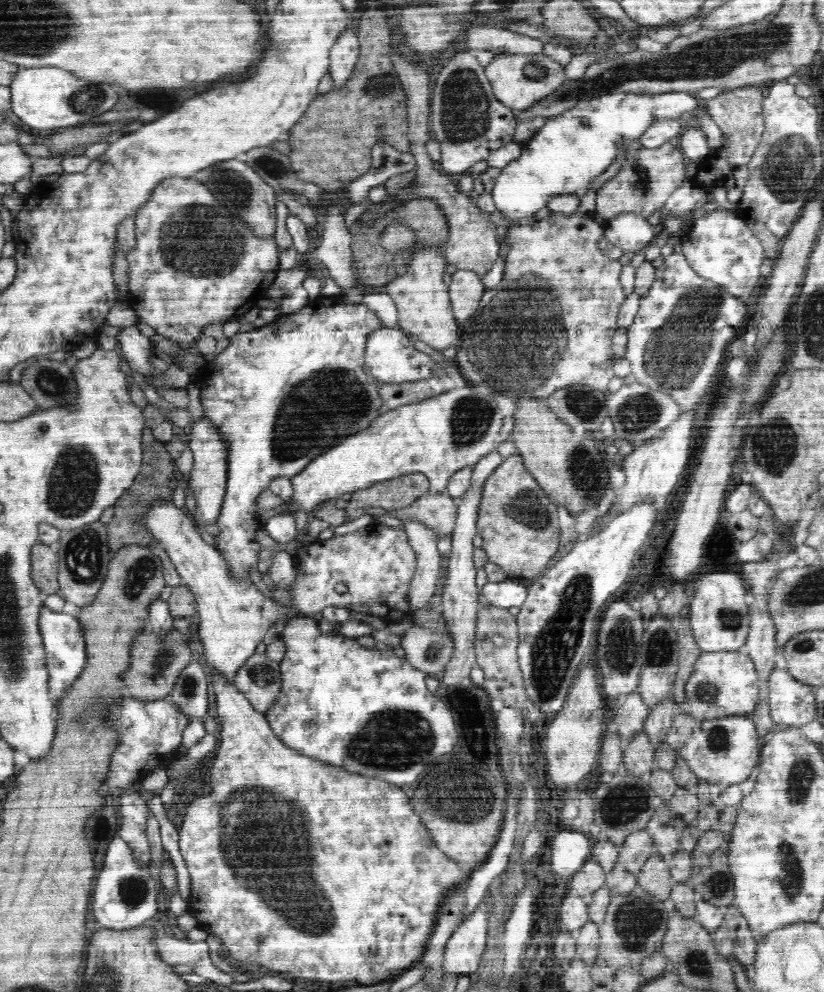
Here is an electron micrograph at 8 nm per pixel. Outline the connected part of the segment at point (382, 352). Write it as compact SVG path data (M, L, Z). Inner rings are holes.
M380 328L368 336L364 352L365 365L369 373L380 383L407 384L409 382L424 381L432 377L446 375L446 370L438 368L428 353L420 351L410 342L408 336L400 330Z

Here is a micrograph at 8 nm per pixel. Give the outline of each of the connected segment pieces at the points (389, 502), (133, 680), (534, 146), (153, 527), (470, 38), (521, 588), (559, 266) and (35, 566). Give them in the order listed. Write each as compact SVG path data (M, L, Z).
M421 472L377 482L352 494L345 509L345 522L352 522L364 516L364 508L384 508L390 511L410 506L418 497L430 493L429 490L428 477Z
M174 630L167 635L140 633L135 640L136 644L132 644L132 666L123 674L128 694L142 702L168 697L180 672L193 660L188 638Z
M611 92L598 95L587 101L577 102L572 110L547 119L542 128L538 129L531 139L522 142L523 152L516 160L509 162L493 184L491 195L496 209L509 221L531 217L541 208L546 208L548 200L558 194L578 195L587 193L590 184L596 176L606 172L606 168L616 160L632 142L639 140L648 130L652 122L658 118L681 119L683 112L696 112L701 109L703 102L694 94L686 92L670 92L644 96L644 92Z
M156 501L142 517L142 524L153 534L157 543L170 557L174 568L195 598L199 614L199 639L203 645L208 666L216 676L235 684L235 674L242 668L262 643L266 632L280 618L289 620L286 606L266 597L250 581L240 585L232 581L228 573L228 561L224 561L220 551L204 542L195 520L186 510L178 508L173 501Z
M474 26L466 30L466 48L494 50L495 54L540 54L544 43L498 26Z
M507 578L502 582L490 582L482 587L482 594L492 606L512 608L521 606L526 600L528 587L518 582L518 579Z
M560 213L547 215L542 220L535 221L533 224L513 226L507 232L507 257L504 259L506 268L504 279L492 289L486 289L480 302L479 308L466 321L459 323L459 338L456 367L463 367L464 374L468 374L468 378L472 380L473 385L477 385L480 389L491 391L493 394L505 395L514 398L538 398L546 399L556 390L575 384L588 385L593 389L602 392L608 392L610 381L615 377L613 369L614 352L612 351L612 338L618 330L617 318L619 310L626 300L620 283L620 275L623 265L619 260L608 259L606 254L602 253L598 242L604 238L605 223L594 221L592 216L574 215L566 216Z
M36 544L31 552L31 577L43 595L59 592L58 555L49 546Z

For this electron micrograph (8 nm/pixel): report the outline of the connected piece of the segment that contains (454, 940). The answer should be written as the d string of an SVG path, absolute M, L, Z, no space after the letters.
M482 898L474 912L468 915L458 930L448 939L444 948L444 964L442 971L450 974L475 973L482 954L486 950L486 938L488 938L488 915L490 914L490 902L488 898Z

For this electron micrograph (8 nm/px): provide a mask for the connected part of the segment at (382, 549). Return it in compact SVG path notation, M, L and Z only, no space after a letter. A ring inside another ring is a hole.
M372 522L369 526L352 533L334 535L328 540L318 539L315 543L304 544L302 549L292 555L297 560L295 579L291 589L286 590L285 593L292 598L292 608L298 610L300 616L313 616L328 606L347 608L350 611L354 610L354 612L362 612L370 616L382 616L392 624L405 616L413 616L414 611L410 609L410 603L408 603L408 588L416 572L417 556L411 544L408 543L404 529ZM338 584L344 584L346 592L336 592L334 588Z

